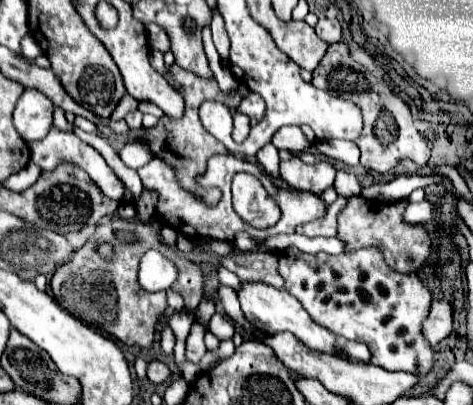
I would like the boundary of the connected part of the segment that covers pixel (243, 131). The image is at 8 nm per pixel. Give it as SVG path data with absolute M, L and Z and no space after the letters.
M238 112L234 113L234 126L232 131L232 137L236 142L243 142L249 134L250 118L245 114Z

